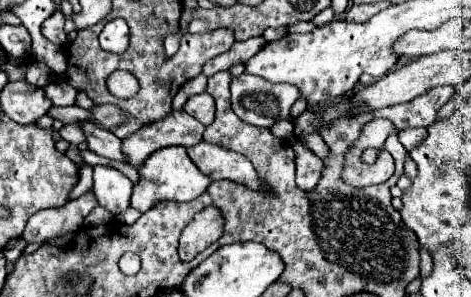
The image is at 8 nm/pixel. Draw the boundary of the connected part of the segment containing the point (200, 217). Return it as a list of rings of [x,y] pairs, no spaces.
[[[211,206],[193,216],[193,220],[183,228],[179,238],[179,258],[183,262],[193,260],[209,244],[217,242],[223,234],[223,214],[219,208]]]

